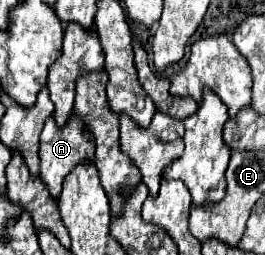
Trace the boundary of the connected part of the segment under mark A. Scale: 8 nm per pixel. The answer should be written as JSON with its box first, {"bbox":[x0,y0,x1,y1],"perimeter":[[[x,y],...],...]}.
{"bbox":[40,115,94,197],"perimeter":[[[70,115],[70,121],[66,121],[64,129],[58,129],[54,117],[46,119],[44,131],[40,135],[40,177],[48,185],[48,191],[52,197],[58,197],[62,191],[64,177],[84,161],[94,161],[94,141],[90,141],[90,133],[82,129],[82,121],[78,117]]]}

